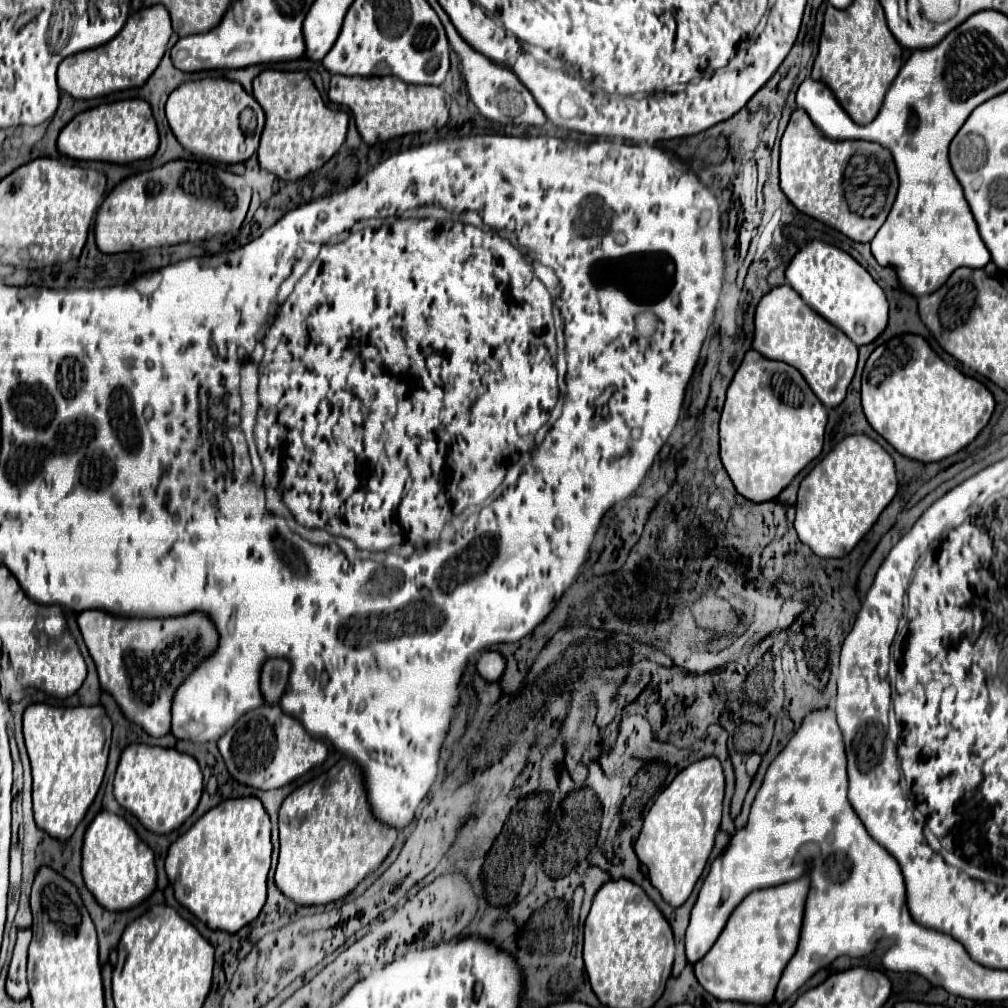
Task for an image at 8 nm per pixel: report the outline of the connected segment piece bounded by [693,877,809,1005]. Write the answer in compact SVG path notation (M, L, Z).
M801 877L791 883L749 893L735 907L723 933L709 949L709 953L693 965L701 987L719 1001L741 1001L757 1005L771 1003L779 977L797 951L807 891L809 881Z

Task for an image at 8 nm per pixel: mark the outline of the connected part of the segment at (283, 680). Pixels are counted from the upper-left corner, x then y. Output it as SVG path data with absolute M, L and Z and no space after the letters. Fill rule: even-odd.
M267 659L261 669L261 693L265 703L279 703L289 679L287 659Z

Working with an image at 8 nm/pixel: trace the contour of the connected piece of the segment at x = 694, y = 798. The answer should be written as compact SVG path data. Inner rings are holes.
M707 757L683 769L659 793L643 819L643 829L635 839L637 859L649 867L651 885L673 907L681 907L687 901L707 865L721 823L723 793L725 777L721 763L717 757Z

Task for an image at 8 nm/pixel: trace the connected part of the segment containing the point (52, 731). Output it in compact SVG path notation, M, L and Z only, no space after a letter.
M29 705L23 713L25 745L33 769L33 813L39 829L51 837L69 839L93 803L107 767L111 721L101 705L51 707Z

